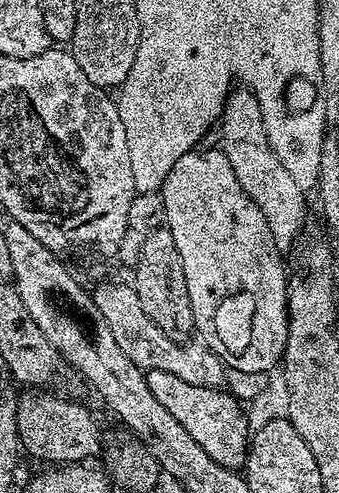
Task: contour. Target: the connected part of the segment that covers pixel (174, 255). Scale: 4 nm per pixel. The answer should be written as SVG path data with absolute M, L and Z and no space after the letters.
M168 226L156 227L147 241L143 241L143 249L139 249L139 257L132 271L131 286L139 297L139 305L143 305L143 313L159 324L167 337L176 343L186 342L195 328L195 308L187 293L183 261L179 257L179 249L175 249L175 237L171 237Z

